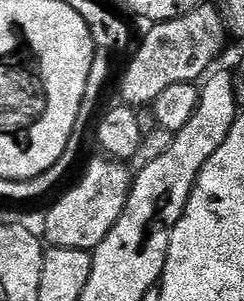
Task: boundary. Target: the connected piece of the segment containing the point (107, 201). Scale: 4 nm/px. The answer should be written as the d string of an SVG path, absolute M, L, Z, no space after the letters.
M97 157L86 167L82 180L67 195L62 195L50 207L46 215L44 239L50 247L80 249L93 252L95 247L108 237L112 225L120 217L130 196L131 172L126 172L121 162L106 157Z

